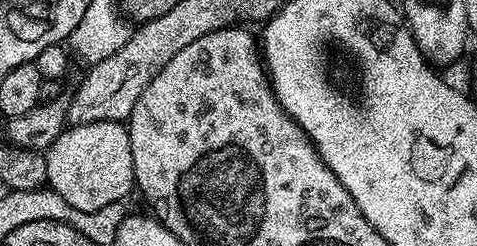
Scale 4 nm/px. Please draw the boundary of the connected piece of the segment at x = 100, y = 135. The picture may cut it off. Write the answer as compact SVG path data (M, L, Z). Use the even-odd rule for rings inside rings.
M89 122L63 129L45 153L47 157L47 184L69 206L76 210L96 212L101 206L126 201L131 188L136 187L133 170L133 150L126 123Z

